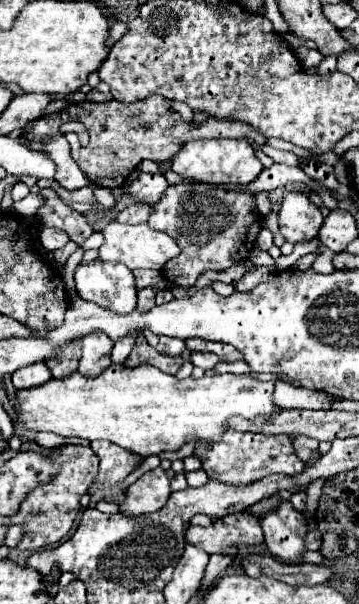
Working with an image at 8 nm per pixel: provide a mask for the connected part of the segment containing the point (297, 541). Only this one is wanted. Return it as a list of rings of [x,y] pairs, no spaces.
[[[283,501],[283,505],[263,515],[261,527],[265,533],[265,545],[275,559],[283,563],[301,563],[301,557],[307,551],[307,521],[289,501]]]

